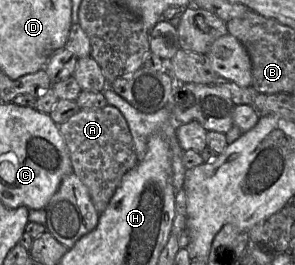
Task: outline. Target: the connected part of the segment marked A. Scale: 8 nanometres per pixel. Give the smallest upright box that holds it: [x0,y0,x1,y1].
[59,104,138,213]

